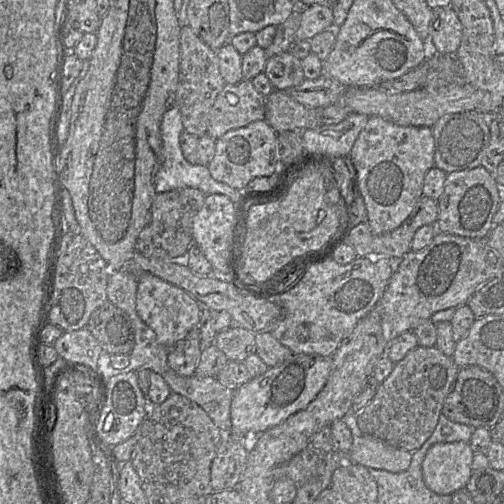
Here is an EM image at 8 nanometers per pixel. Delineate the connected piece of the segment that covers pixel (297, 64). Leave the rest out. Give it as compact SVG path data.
M288 51L267 59L264 73L276 90L288 91L304 79L301 60Z

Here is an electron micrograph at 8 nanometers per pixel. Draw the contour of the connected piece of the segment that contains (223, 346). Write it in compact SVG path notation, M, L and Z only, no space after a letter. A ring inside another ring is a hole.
M228 327L217 332L212 344L226 355L228 361L244 362L256 351L255 333L242 327Z

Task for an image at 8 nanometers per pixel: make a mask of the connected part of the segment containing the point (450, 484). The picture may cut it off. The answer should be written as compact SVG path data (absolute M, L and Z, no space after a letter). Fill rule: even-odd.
M469 443L434 444L422 463L426 487L439 495L452 495L465 489L472 473L473 456Z

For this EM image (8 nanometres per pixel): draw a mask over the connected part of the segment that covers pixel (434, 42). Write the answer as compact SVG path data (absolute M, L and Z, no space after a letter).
M451 6L432 9L430 36L424 40L433 53L455 55L462 38L462 24Z

